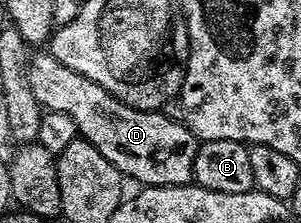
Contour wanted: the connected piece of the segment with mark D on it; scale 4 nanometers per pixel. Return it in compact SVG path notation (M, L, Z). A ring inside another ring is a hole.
M50 52L33 53L28 72L30 89L38 104L45 111L65 113L70 120L74 120L77 135L85 142L94 144L94 148L98 148L98 152L102 152L102 156L106 156L110 164L120 169L121 175L129 179L137 178L144 186L187 186L193 181L192 169L198 139L184 122L170 120L163 112L135 110L132 106L127 106L125 102L120 102L110 92L94 84L94 80L74 72L74 68L66 68L66 64L62 64Z

